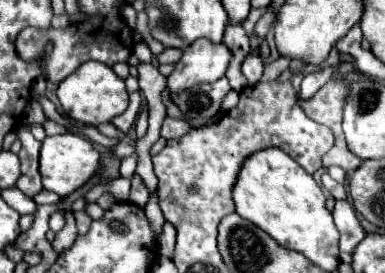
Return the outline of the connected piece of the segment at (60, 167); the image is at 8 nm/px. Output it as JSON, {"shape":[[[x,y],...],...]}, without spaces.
{"shape":[[[72,132],[62,134],[62,136],[48,136],[40,148],[42,186],[50,192],[56,192],[58,196],[68,196],[96,174],[98,162],[100,162],[100,152],[94,148],[90,140],[80,138]]]}

